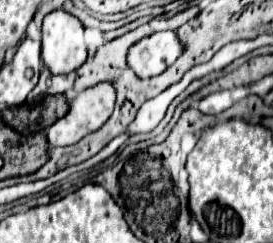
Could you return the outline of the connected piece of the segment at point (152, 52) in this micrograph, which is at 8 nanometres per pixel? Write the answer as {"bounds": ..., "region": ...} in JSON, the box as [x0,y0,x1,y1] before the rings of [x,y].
{"bounds":[129,32,183,78],"region":[[[157,32],[131,46],[129,66],[139,78],[151,78],[171,66],[181,52],[183,46],[179,44],[175,32]]]}

